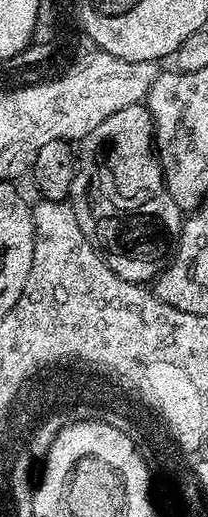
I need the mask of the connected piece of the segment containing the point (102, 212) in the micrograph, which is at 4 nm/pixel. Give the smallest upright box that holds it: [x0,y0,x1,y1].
[69,104,185,284]

